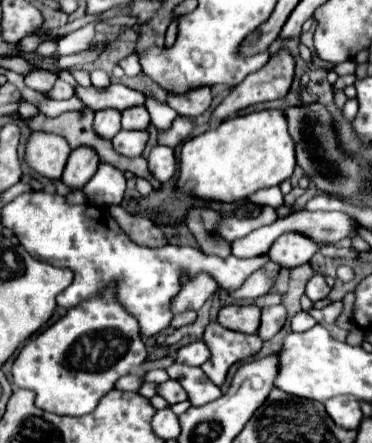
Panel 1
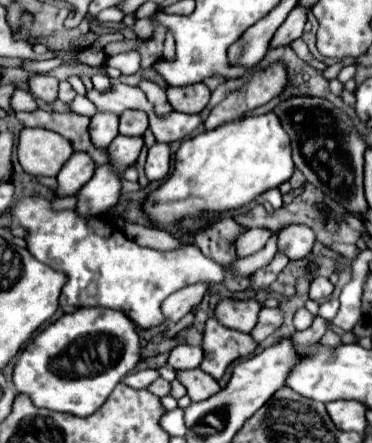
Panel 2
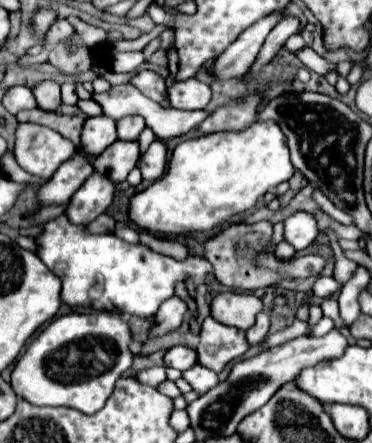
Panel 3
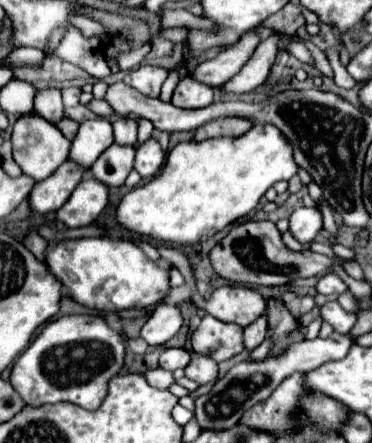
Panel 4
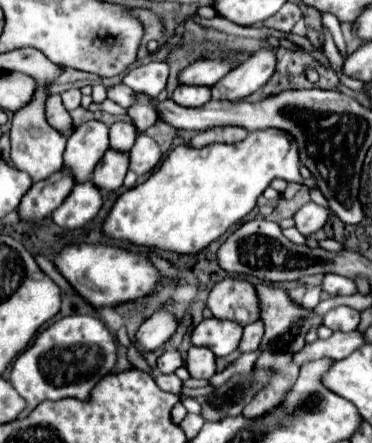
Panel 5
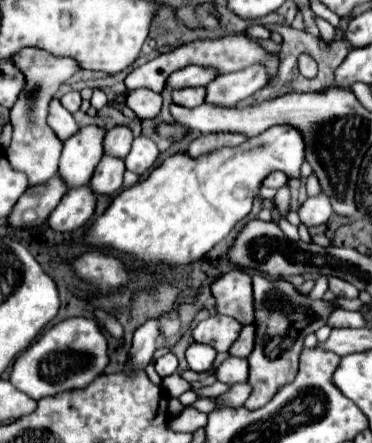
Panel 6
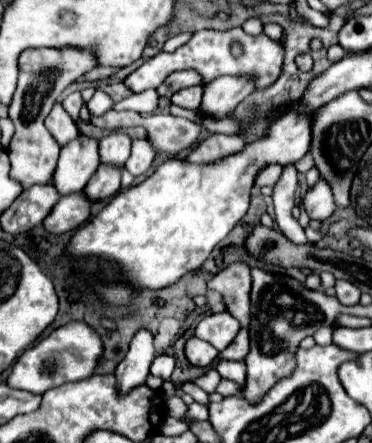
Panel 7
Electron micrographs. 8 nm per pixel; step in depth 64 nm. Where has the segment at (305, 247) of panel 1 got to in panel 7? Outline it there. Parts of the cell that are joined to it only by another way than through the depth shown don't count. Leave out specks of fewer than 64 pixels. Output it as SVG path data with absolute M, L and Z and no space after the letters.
M318 180L318 184L312 190L308 190L308 194L304 196L304 208L310 220L322 222L332 216L336 204L332 200L332 190L328 188L328 184L324 184L324 180Z

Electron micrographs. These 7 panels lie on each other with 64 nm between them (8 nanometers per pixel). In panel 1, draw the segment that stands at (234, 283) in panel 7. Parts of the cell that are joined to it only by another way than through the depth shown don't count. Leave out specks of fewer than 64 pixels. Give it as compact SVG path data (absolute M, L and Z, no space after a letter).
M236 304L224 306L218 312L218 322L228 330L256 334L260 326L260 308L258 306L236 306Z

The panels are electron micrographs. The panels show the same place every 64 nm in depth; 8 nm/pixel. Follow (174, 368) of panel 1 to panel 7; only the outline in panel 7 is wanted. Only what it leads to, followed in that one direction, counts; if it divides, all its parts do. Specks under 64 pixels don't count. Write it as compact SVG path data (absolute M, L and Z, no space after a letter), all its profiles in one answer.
M190 338L186 342L186 358L192 366L198 366L198 368L206 368L210 366L218 356L218 350L204 342L204 340L196 340L196 338Z

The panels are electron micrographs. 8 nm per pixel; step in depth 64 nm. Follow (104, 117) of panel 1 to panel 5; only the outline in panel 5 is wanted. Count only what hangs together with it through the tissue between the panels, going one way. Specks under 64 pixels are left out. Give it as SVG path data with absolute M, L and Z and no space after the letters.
M98 120L84 122L78 128L74 128L74 132L68 138L64 166L72 168L76 182L84 182L88 180L94 166L108 148L108 126Z

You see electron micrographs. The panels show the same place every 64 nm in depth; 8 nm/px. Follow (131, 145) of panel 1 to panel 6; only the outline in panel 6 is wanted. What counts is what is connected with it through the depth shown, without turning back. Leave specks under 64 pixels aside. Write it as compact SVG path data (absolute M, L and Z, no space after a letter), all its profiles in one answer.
M104 154L100 164L96 166L96 172L90 180L90 188L96 194L112 194L122 188L122 176L124 176L124 160Z

